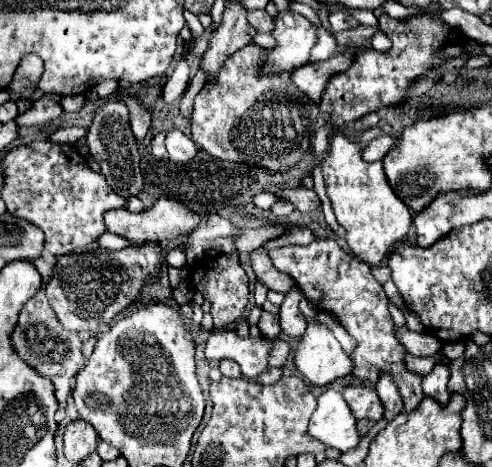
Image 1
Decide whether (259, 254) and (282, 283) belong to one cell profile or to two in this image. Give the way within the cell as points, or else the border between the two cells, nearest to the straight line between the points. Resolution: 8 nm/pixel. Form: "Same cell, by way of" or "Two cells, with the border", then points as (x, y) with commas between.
Same cell, by way of (261, 276)

